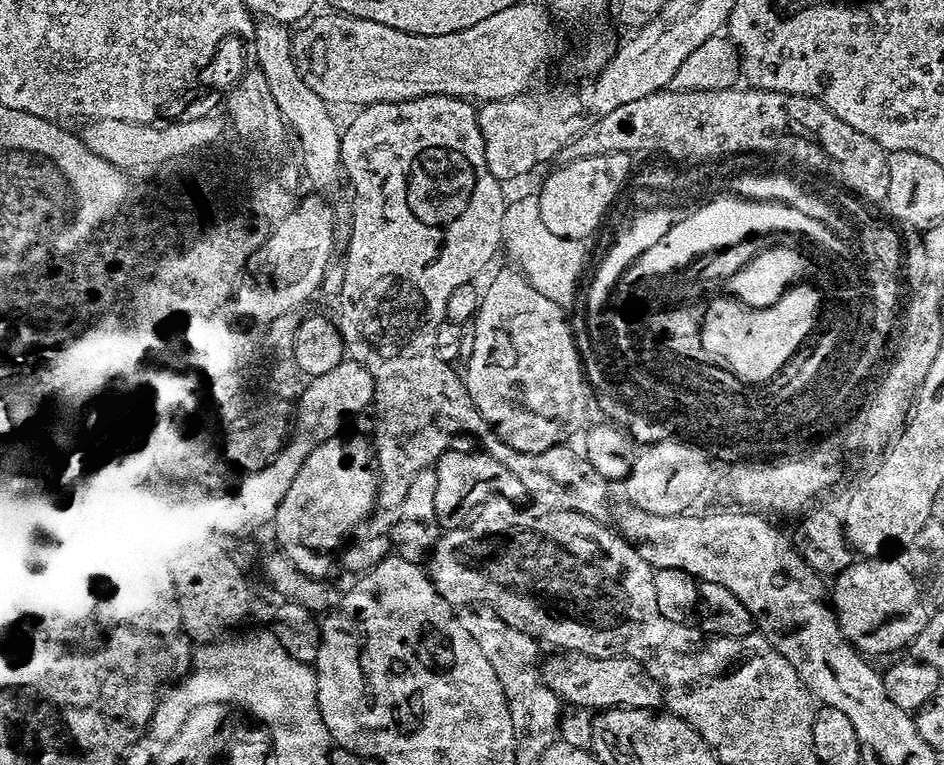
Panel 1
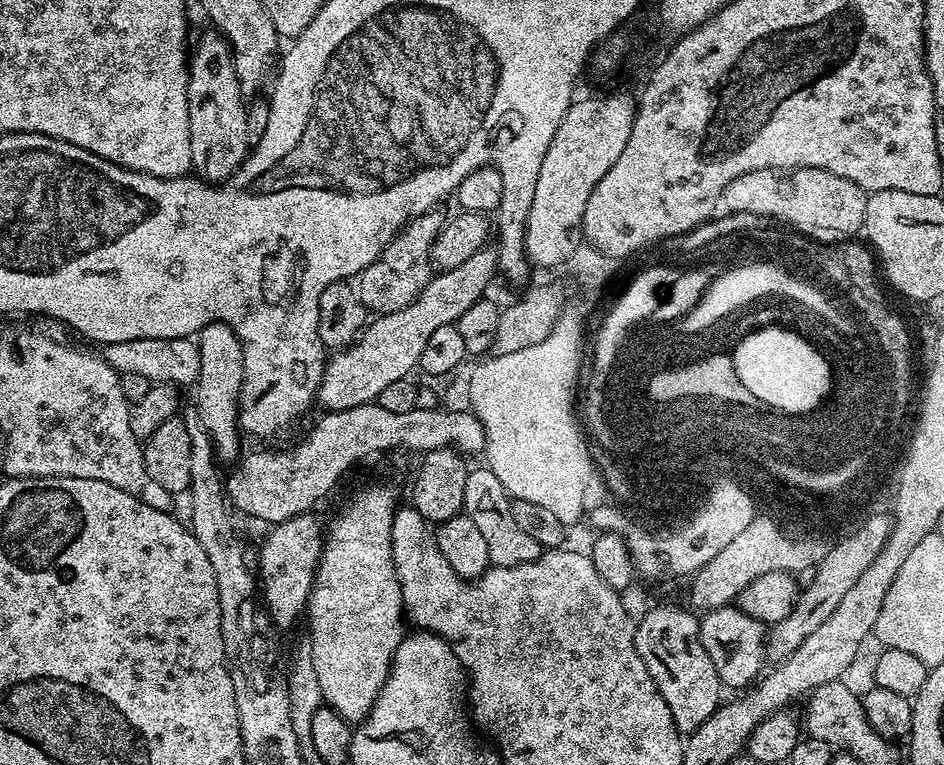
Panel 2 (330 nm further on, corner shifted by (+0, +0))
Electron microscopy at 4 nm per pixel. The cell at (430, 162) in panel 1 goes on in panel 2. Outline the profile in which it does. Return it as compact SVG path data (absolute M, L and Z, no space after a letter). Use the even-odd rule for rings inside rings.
M433 210L409 220L407 226L398 233L382 250L382 254L370 266L366 266L358 277L360 300L367 311L383 314L402 310L420 297L421 290L428 285L434 275L432 247L445 217ZM360 283L360 284L359 284Z

